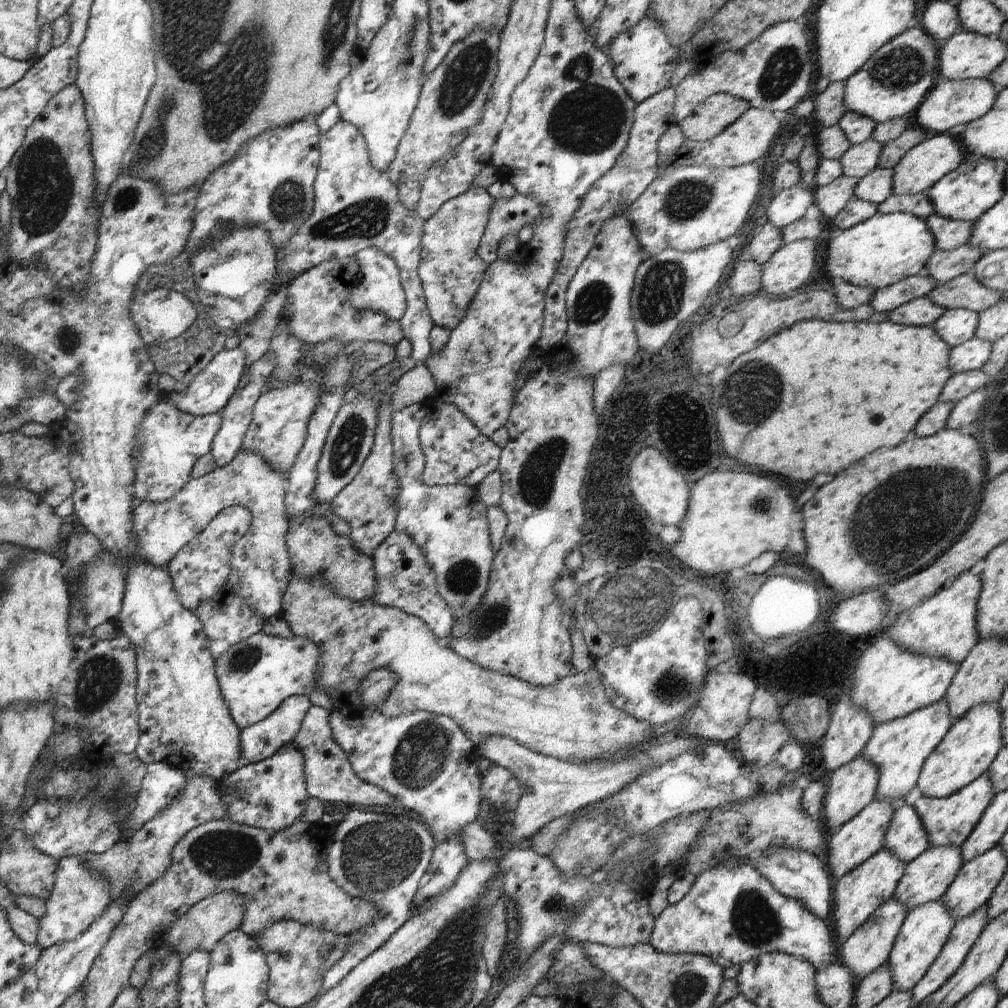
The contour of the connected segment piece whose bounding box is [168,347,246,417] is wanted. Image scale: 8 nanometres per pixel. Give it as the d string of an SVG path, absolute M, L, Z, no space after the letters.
M238 347L234 348L234 350L224 349L210 360L203 372L193 376L186 392L172 391L170 396L168 396L168 402L174 404L182 412L186 412L194 417L221 413L222 408L228 404L230 398L234 395L243 376L245 358L246 352L242 348Z

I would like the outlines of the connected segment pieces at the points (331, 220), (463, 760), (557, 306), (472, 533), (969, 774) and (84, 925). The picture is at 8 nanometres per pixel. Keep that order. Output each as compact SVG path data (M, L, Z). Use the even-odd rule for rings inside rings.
M339 121L330 130L320 134L319 148L320 161L313 185L315 205L312 215L288 240L284 254L278 257L273 285L287 289L300 274L322 262L355 257L369 247L382 250L396 262L405 293L406 312L398 324L404 339L411 346L411 359L416 364L424 364L431 354L429 335L435 326L419 278L425 221L400 203L396 186L387 174L372 168L364 138L355 125Z
M344 706L342 709L331 710L330 728L332 728L332 738L346 752L348 762L356 776L367 784L382 788L402 807L416 812L431 832L434 850L432 850L430 866L425 873L430 880L422 883L416 890L408 910L409 917L416 916L420 914L420 910L426 908L426 902L440 896L442 892L448 892L470 862L464 851L464 844L460 842L460 836L464 828L468 828L468 824L474 824L478 819L480 802L482 802L481 778L476 766L478 757L474 752L476 746L452 718L426 711L415 711L408 715L387 718L384 714L370 709Z
M668 86L655 96L644 100L637 106L631 135L624 152L618 156L616 164L598 182L592 184L584 202L578 207L571 221L566 223L565 245L562 258L557 266L554 280L546 292L545 310L543 311L543 328L538 348L542 352L550 352L555 345L559 345L567 331L567 312L565 294L570 281L582 261L588 256L595 241L595 236L602 228L604 221L614 217L621 209L626 209L635 202L644 190L657 178L658 168L658 140L670 126L677 125L674 116L676 102L676 88Z
M412 404L402 408L398 412L392 412L390 416L390 436L394 450L394 476L398 480L400 494L396 496L396 522L394 531L406 532L406 536L412 538L416 548L420 548L420 554L424 554L424 560L428 562L428 568L432 568L438 596L450 608L450 612L456 618L464 618L470 612L480 606L484 600L486 590L490 584L490 572L495 558L492 554L492 544L486 522L487 508L478 499L478 490L475 487L451 483L446 485L426 485L422 481L422 472L426 464L419 440L419 431L422 420L426 414L427 404Z
M988 702L970 708L964 716L953 722L944 740L940 742L939 746L936 746L934 752L932 752L924 762L917 781L920 792L922 792L923 796L935 798L945 798L955 794L958 790L964 788L964 786L968 786L968 784L977 780L982 774L987 773L1003 746L1002 712L1000 712L1000 708L998 708L996 704Z
M66 857L57 863L55 884L50 898L45 901L46 916L39 920L39 932L37 945L42 949L51 948L53 945L68 940L74 940L88 930L92 922L96 922L107 905L113 900L110 894L110 878L100 876L98 872L92 872L86 868L86 862L77 857Z

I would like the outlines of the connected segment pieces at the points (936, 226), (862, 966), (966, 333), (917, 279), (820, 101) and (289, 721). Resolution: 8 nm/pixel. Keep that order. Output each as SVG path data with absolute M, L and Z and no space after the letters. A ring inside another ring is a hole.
M932 213L925 218L928 230L935 238L935 248L951 251L969 242L973 222L955 221Z
M892 896L888 902L884 902L879 908L876 908L876 913L869 921L856 928L856 931L842 944L840 960L854 976L856 983L862 981L868 974L872 974L876 968L883 966L888 961L907 912L906 906L900 904L900 900L896 900Z
M946 309L932 327L950 348L975 336L979 313L968 309Z
M924 273L909 276L890 286L876 290L869 303L876 313L887 313L911 300L928 297L929 292L935 286L935 280Z
M846 82L830 83L828 88L814 100L814 120L818 128L838 125L847 112L844 106Z
M290 696L287 700L284 700L283 704L280 704L279 708L276 708L275 712L272 712L271 716L253 726L242 729L240 732L240 750L242 750L240 756L244 756L246 765L266 760L270 756L274 756L286 744L292 743L296 734L302 728L302 720L304 720L310 706L311 702L307 696Z

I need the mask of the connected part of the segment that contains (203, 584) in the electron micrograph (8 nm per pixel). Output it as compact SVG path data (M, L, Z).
M238 506L224 508L200 534L194 536L174 556L168 564L167 572L183 608L188 611L196 610L202 602L212 600L228 583L232 552L238 540L248 532L250 524L251 515L246 508Z

